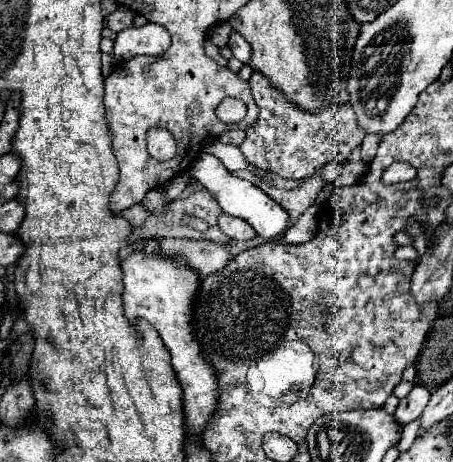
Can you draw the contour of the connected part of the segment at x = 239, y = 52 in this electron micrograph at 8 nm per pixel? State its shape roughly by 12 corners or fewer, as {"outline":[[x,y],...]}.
{"outline":[[239,32],[229,38],[233,56],[243,64],[251,58],[251,44]]}

